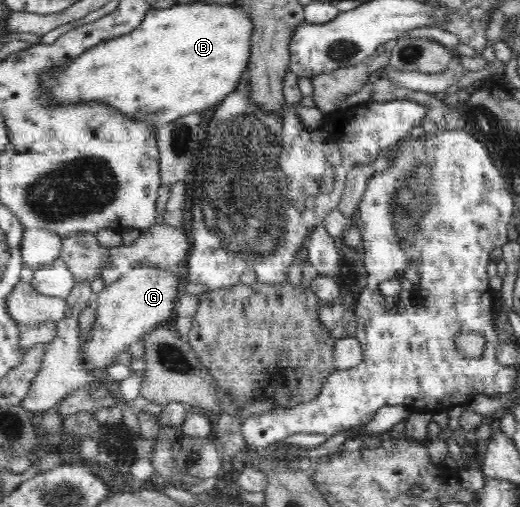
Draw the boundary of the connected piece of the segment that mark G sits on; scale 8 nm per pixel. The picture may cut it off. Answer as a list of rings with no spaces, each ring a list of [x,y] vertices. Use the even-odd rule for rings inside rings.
[[[141,262],[140,265],[134,265],[130,270],[128,270],[124,275],[121,275],[120,279],[114,282],[113,284],[110,284],[109,286],[104,287],[104,289],[99,293],[98,299],[97,299],[97,313],[98,316],[95,319],[94,327],[89,331],[88,337],[81,342],[81,348],[80,348],[80,366],[82,366],[82,370],[84,372],[94,372],[95,370],[100,370],[102,372],[107,372],[109,367],[112,365],[115,365],[115,359],[116,355],[120,353],[121,351],[125,351],[132,345],[132,343],[136,343],[136,341],[140,341],[140,337],[144,337],[144,334],[150,333],[158,325],[159,323],[162,323],[162,321],[166,321],[172,315],[172,311],[174,311],[178,295],[176,295],[176,291],[178,291],[178,285],[182,285],[182,281],[180,281],[180,277],[176,275],[176,271],[156,271],[156,269],[150,269],[150,266],[156,266],[151,265],[151,262]]]

